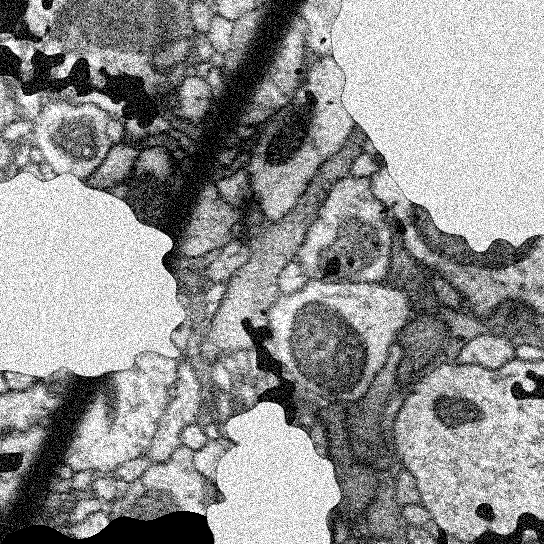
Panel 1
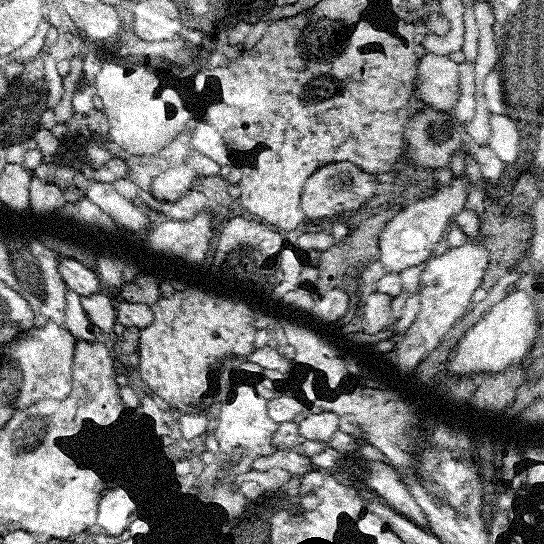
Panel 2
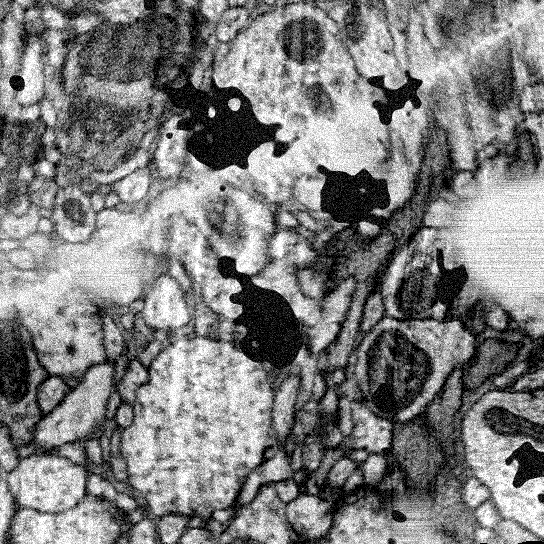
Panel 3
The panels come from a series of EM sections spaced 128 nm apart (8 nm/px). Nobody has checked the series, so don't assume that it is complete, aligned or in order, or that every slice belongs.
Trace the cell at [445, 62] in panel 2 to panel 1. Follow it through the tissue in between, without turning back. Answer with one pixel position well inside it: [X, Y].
[294, 145]

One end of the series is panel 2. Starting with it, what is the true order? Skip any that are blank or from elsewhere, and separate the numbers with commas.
2, 3, 1

